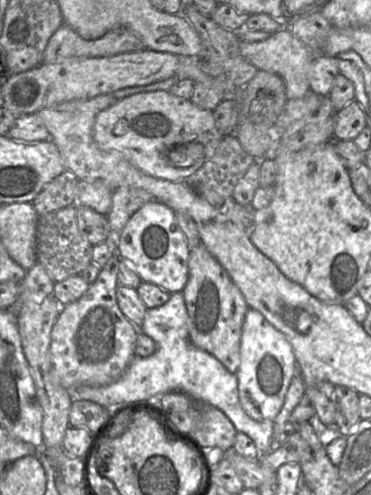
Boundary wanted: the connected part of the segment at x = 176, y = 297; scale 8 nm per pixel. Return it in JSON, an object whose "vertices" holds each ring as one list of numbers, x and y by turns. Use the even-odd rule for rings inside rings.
{"vertices":[[182,292,170,294,170,299,162,306,147,309,140,331,156,343,155,353,149,357,135,356,121,378,114,383,67,389,72,402,87,400,112,409,121,403,158,400,165,393,180,391,193,402,208,403,221,410,238,432,245,433,253,440,259,455,272,450,273,421,251,418,240,404,236,374,229,372,213,355,192,344,189,338,189,316]]}

